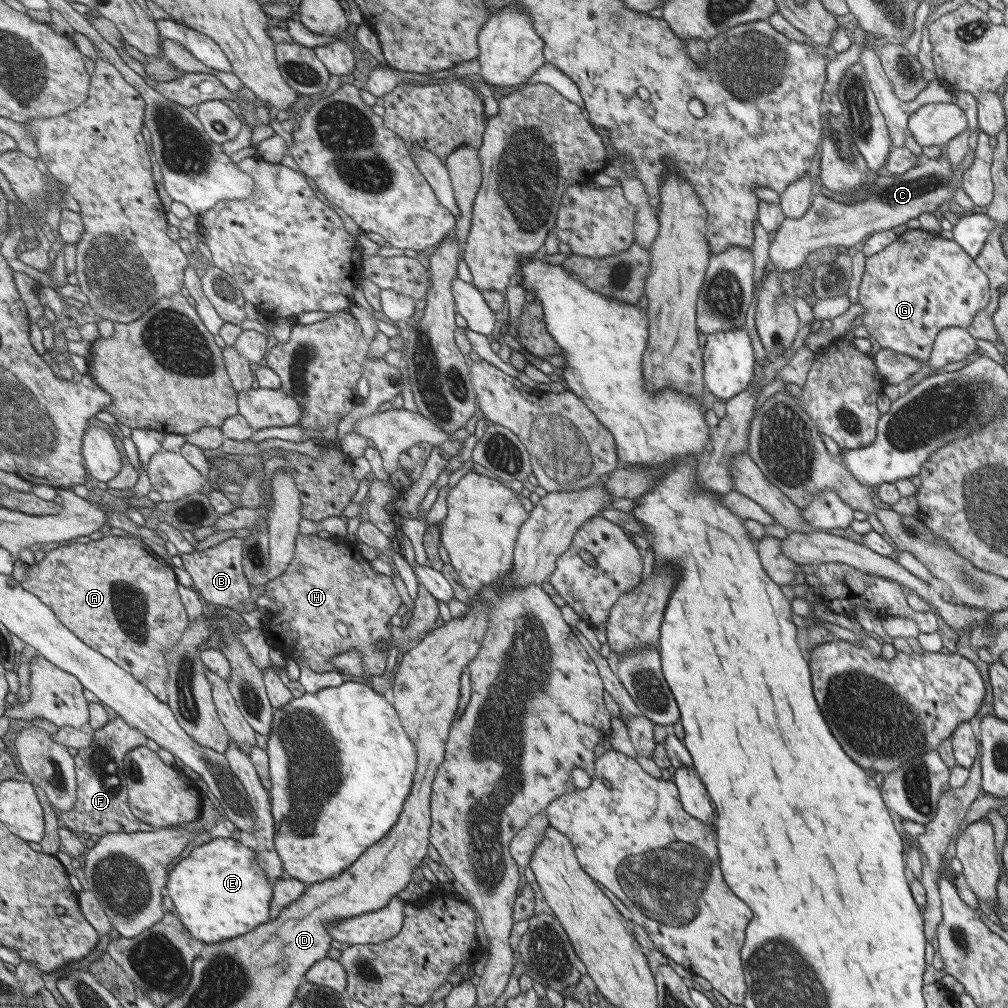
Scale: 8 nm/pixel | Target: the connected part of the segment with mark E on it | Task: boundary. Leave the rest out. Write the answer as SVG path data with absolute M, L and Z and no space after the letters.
M215 838L213 841L198 845L195 847L186 858L182 858L172 870L169 870L169 886L167 886L168 896L175 904L181 922L185 924L185 928L191 932L193 938L203 940L203 942L221 942L221 940L235 939L239 935L247 935L247 932L254 931L259 927L259 924L265 924L272 920L271 918L271 901L273 901L273 887L275 884L268 878L268 874L264 868L261 868L260 861L257 860L257 852L253 848L248 848L233 838Z

